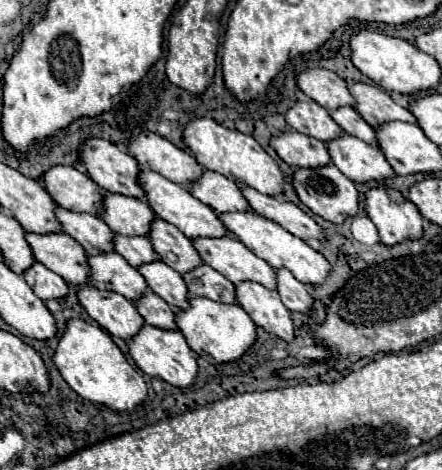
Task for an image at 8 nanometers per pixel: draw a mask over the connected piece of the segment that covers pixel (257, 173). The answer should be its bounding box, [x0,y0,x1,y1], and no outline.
[183,118,283,194]

